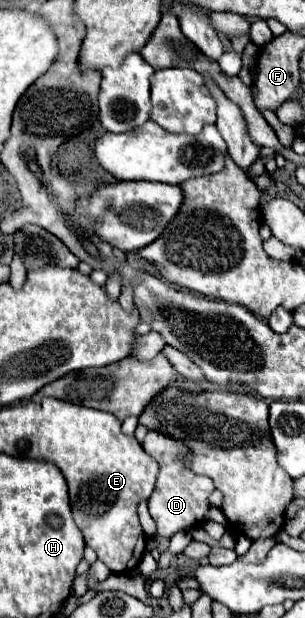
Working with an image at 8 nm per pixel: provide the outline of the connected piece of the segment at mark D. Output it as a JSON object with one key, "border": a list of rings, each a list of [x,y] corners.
{"border":[[[149,431],[143,439],[143,449],[159,463],[157,483],[153,495],[149,497],[149,513],[157,523],[155,537],[173,537],[179,531],[201,527],[207,519],[209,495],[215,491],[215,485],[209,477],[191,473],[191,469],[187,469],[187,445],[183,445],[183,441],[175,441],[173,437],[165,437],[165,433]]]}

